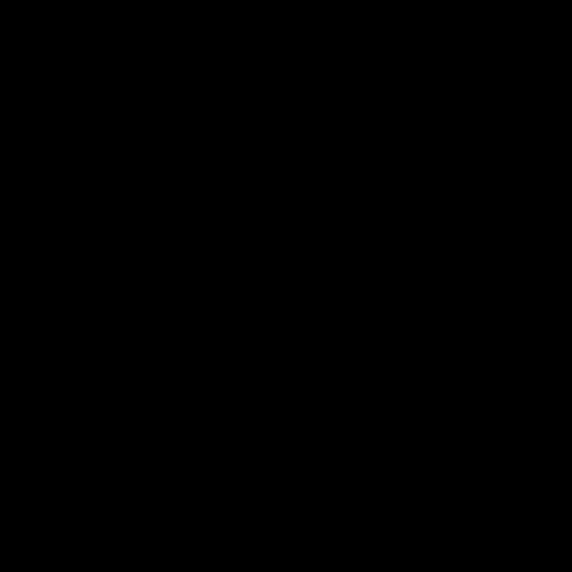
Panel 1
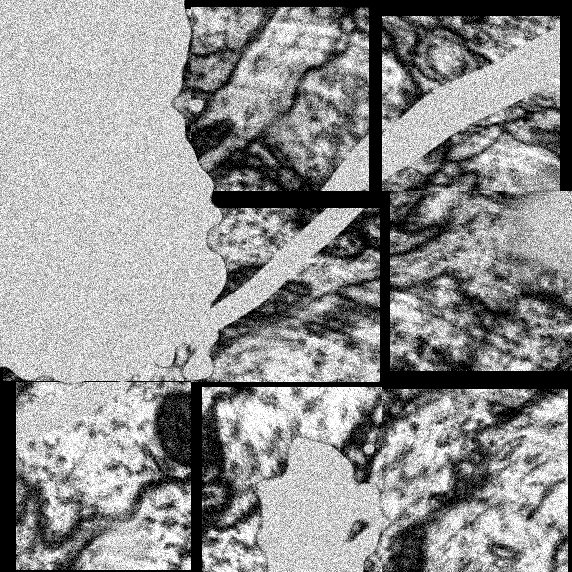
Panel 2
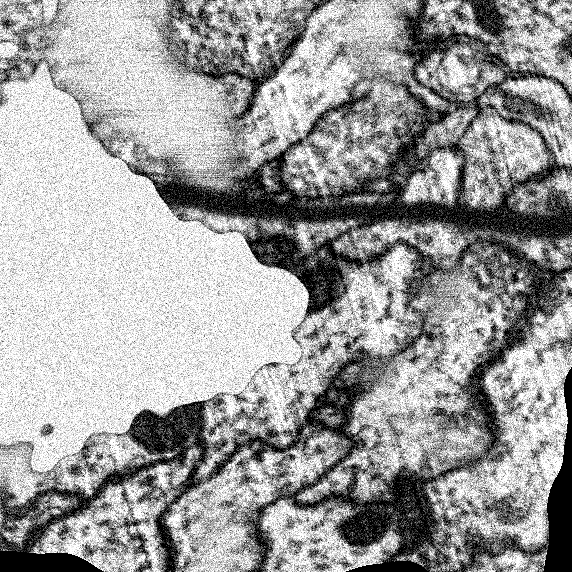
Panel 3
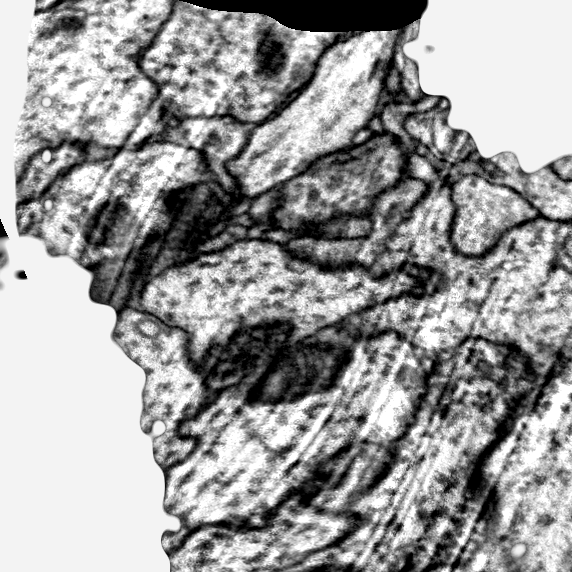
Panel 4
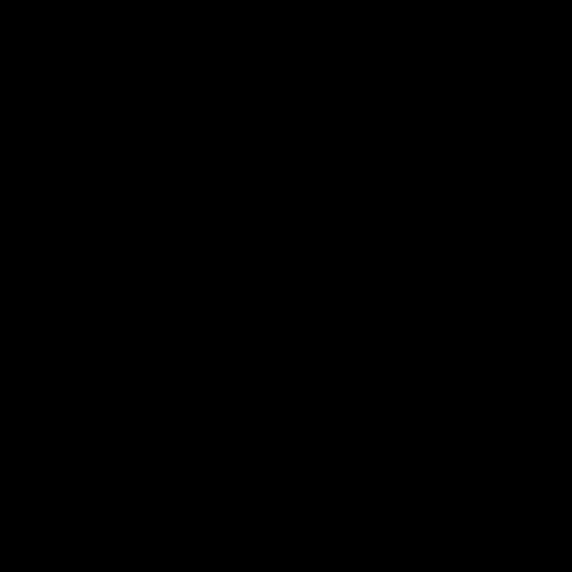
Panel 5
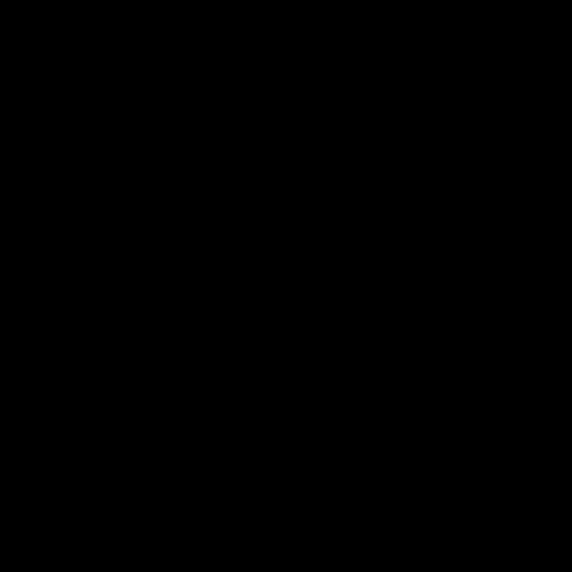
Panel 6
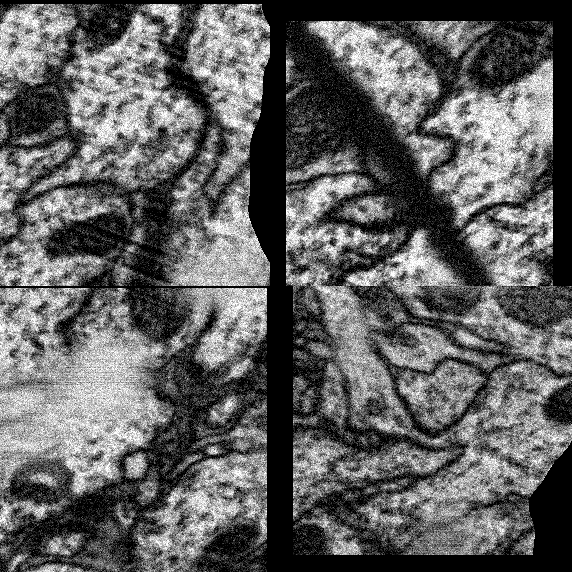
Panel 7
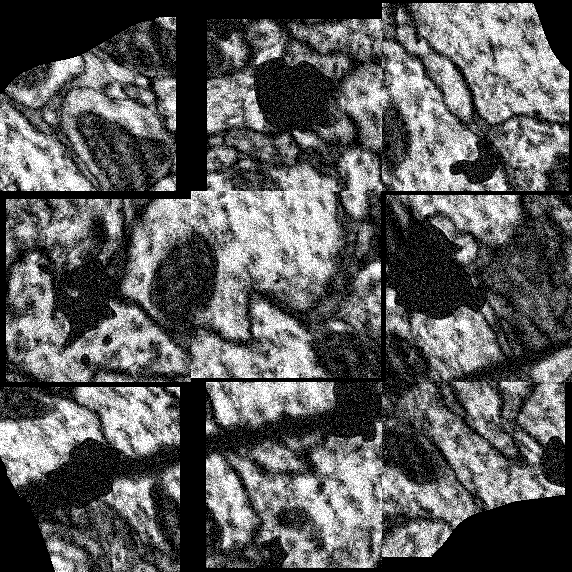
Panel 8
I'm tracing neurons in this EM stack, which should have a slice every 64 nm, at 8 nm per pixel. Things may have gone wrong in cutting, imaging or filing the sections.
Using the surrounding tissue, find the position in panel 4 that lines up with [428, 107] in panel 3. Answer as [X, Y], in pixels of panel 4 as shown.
[420, 161]

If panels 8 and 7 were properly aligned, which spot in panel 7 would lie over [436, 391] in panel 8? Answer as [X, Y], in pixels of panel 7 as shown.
[383, 499]

